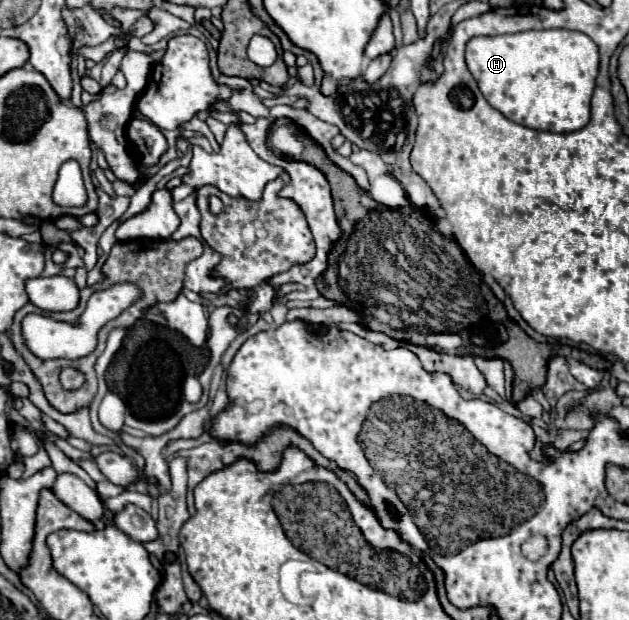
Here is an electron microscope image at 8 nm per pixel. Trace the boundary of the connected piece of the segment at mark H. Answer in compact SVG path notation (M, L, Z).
M550 29L522 31L498 37L472 37L466 45L466 65L472 77L478 81L478 87L486 101L518 125L538 131L572 133L590 121L590 99L598 75L598 47L588 35L580 31Z

